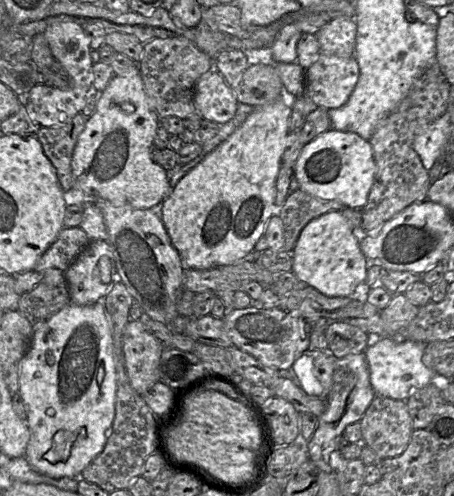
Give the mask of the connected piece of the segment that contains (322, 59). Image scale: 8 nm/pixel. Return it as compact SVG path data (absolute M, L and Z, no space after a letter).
M320 52L318 59L305 72L305 91L318 107L339 108L348 101L359 73L359 65L354 56L344 58Z

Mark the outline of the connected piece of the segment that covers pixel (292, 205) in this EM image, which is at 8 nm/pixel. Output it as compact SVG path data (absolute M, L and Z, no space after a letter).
M301 189L289 193L279 211L283 222L284 250L294 249L301 230L311 219L343 208L344 205L339 201L316 198Z

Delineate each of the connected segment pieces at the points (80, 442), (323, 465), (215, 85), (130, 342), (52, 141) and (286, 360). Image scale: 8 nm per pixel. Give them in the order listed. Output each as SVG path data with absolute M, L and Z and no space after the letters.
M103 301L91 305L77 305L70 303L57 314L34 326L30 347L20 363L19 393L27 409L27 426L30 439L24 458L37 472L54 479L80 478L83 470L103 451L111 434L112 424L115 417L116 400L116 369L114 361L114 344Z
M364 353L349 354L335 359L332 386L327 396L327 409L318 417L318 425L312 437L305 443L309 459L324 472L335 469L336 444L347 425L360 422L369 405L376 397L370 383L369 367Z
M210 71L202 74L195 83L193 100L196 111L204 119L218 124L231 120L239 103L233 88L223 76Z
M129 321L123 333L125 368L134 390L143 396L160 381L160 358L164 344L140 321Z
M76 114L71 122L63 127L40 127L37 139L43 151L56 169L63 192L73 187L72 156L78 136L84 130L88 117Z
M248 306L235 308L223 317L227 333L238 349L254 356L262 364L286 370L309 349L308 321L298 310L284 311L279 307L271 309Z

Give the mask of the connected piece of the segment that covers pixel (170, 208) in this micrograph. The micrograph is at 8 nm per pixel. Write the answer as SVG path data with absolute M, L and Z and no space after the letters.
M281 98L271 103L256 106L246 117L243 123L234 132L222 141L213 151L208 153L202 161L192 168L170 192L162 202L161 220L170 237L171 243L181 257L182 269L209 269L232 264L247 255L258 239L264 235L266 225L274 214L274 203L276 198L276 179L282 164L282 155L289 134L288 120L291 115L291 108L286 106Z

